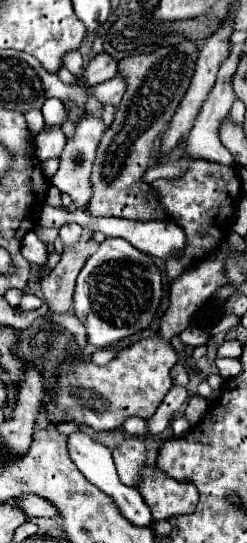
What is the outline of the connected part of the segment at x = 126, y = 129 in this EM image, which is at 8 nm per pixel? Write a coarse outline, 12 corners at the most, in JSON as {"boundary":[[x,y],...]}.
{"boundary":[[195,43],[119,63],[89,215],[167,219],[141,177],[191,83]]}

